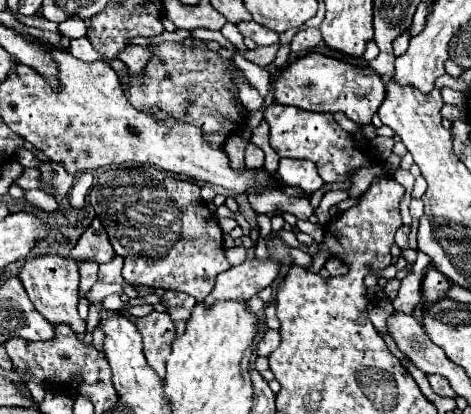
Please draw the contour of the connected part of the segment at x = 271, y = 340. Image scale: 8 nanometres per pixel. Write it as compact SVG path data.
M269 329L269 331L265 333L265 339L259 342L259 356L268 356L279 346L280 341L279 331Z

